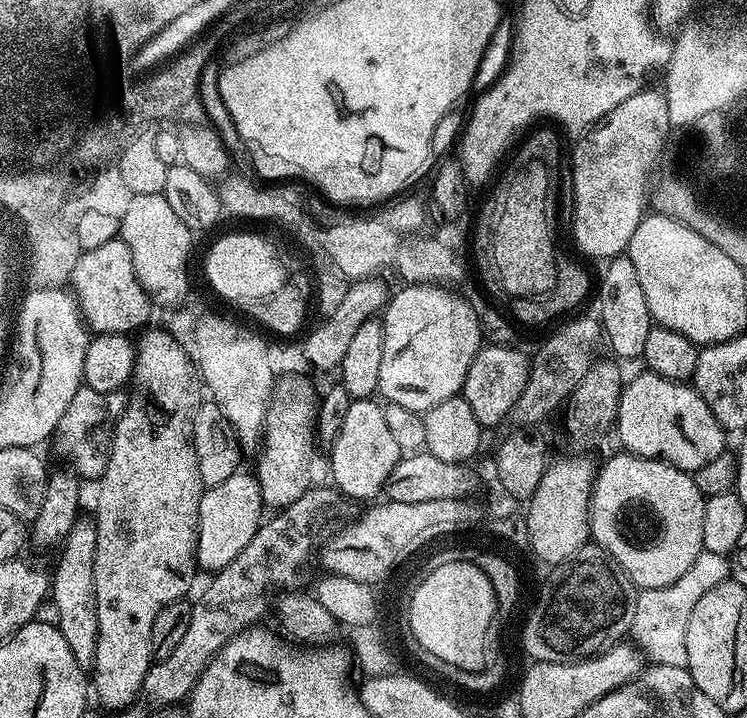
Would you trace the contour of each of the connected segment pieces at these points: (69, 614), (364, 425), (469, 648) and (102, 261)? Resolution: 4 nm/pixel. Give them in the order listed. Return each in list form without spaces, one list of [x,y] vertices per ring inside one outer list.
[[[81,515],[70,526],[70,534],[59,549],[60,561],[56,564],[56,573],[50,576],[50,604],[56,607],[54,623],[60,629],[70,654],[81,668],[91,669],[98,650],[98,606],[96,605],[96,587],[94,586],[94,554],[96,553],[96,522],[91,515]]]
[[[375,399],[353,400],[338,438],[331,441],[332,480],[348,496],[356,500],[372,500],[385,491],[394,466],[402,458],[398,442],[394,442],[386,426],[386,414]]]
[[[461,558],[434,570],[409,599],[410,630],[424,650],[443,662],[476,672],[485,667],[484,643],[488,627],[497,619],[494,586],[471,559]]]
[[[119,238],[89,252],[81,251],[72,270],[70,288],[85,325],[96,334],[101,332],[132,334],[132,331],[135,333],[149,323],[148,315],[154,311],[134,274],[130,250]]]

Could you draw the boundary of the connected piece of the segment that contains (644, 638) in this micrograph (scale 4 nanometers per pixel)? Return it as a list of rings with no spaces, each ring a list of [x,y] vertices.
[[[703,550],[677,582],[670,586],[641,589],[637,593],[634,622],[629,632],[633,645],[646,658],[648,656],[651,663],[687,667],[686,627],[690,622],[691,611],[707,591],[729,579],[730,575],[731,563],[727,557]]]

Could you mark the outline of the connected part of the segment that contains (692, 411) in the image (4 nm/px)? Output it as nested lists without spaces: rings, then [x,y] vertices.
[[[641,371],[641,376],[630,379],[623,385],[620,396],[620,409],[617,411],[615,430],[620,431],[620,440],[624,443],[625,453],[641,456],[647,460],[665,460],[675,468],[681,468],[686,473],[695,474],[706,462],[718,458],[726,450],[726,433],[724,427],[710,414],[710,406],[702,402],[695,387],[679,380],[667,380],[656,372]]]

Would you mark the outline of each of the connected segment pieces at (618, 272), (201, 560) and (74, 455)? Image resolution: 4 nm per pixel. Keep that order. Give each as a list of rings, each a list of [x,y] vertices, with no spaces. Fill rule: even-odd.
[[[626,254],[613,256],[603,268],[600,293],[596,296],[597,302],[600,303],[598,324],[602,329],[603,339],[604,336],[608,339],[613,357],[621,361],[639,361],[646,350],[646,337],[650,334],[654,321],[646,306],[646,294],[642,294],[642,282],[638,282],[638,270],[634,270],[634,262],[630,262]]]
[[[237,470],[230,474],[230,478],[226,478],[226,482],[218,482],[218,486],[205,488],[200,499],[196,562],[203,571],[205,568],[208,574],[215,574],[230,562],[234,562],[234,558],[237,558],[254,538],[262,523],[262,514],[266,512],[262,490],[255,475],[251,471],[244,471]]]
[[[81,386],[74,398],[70,398],[70,406],[66,406],[66,414],[62,414],[62,422],[58,422],[52,434],[50,447],[56,451],[60,460],[65,460],[67,467],[81,481],[99,481],[100,475],[108,465],[108,455],[112,449],[112,432],[116,429],[116,419],[124,413],[126,396],[123,391],[99,392]]]

